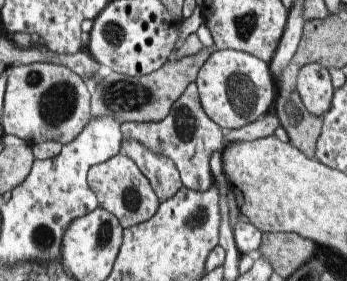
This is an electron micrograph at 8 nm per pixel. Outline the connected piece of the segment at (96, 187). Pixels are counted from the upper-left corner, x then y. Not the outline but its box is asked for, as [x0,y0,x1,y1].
[88,153,159,228]

